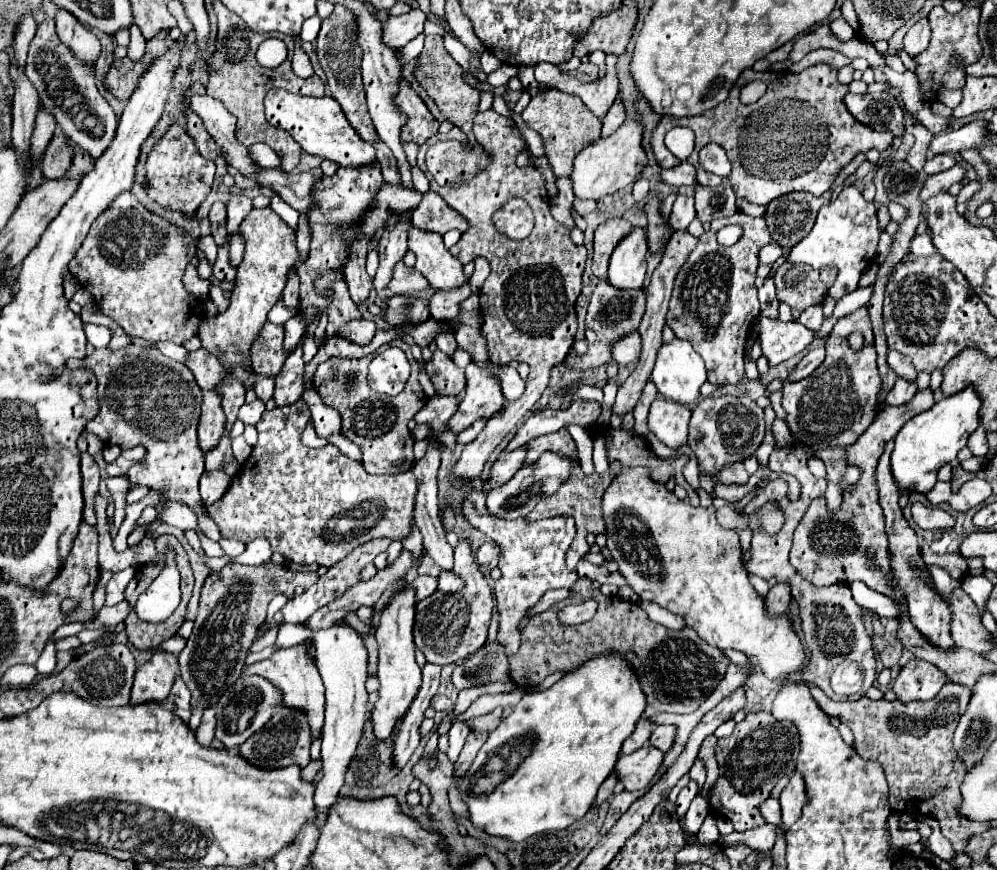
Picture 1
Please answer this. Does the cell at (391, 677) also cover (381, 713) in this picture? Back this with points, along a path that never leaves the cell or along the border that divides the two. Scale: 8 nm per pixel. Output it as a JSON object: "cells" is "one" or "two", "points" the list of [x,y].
{"cells":"one","points":[[390,712]]}

